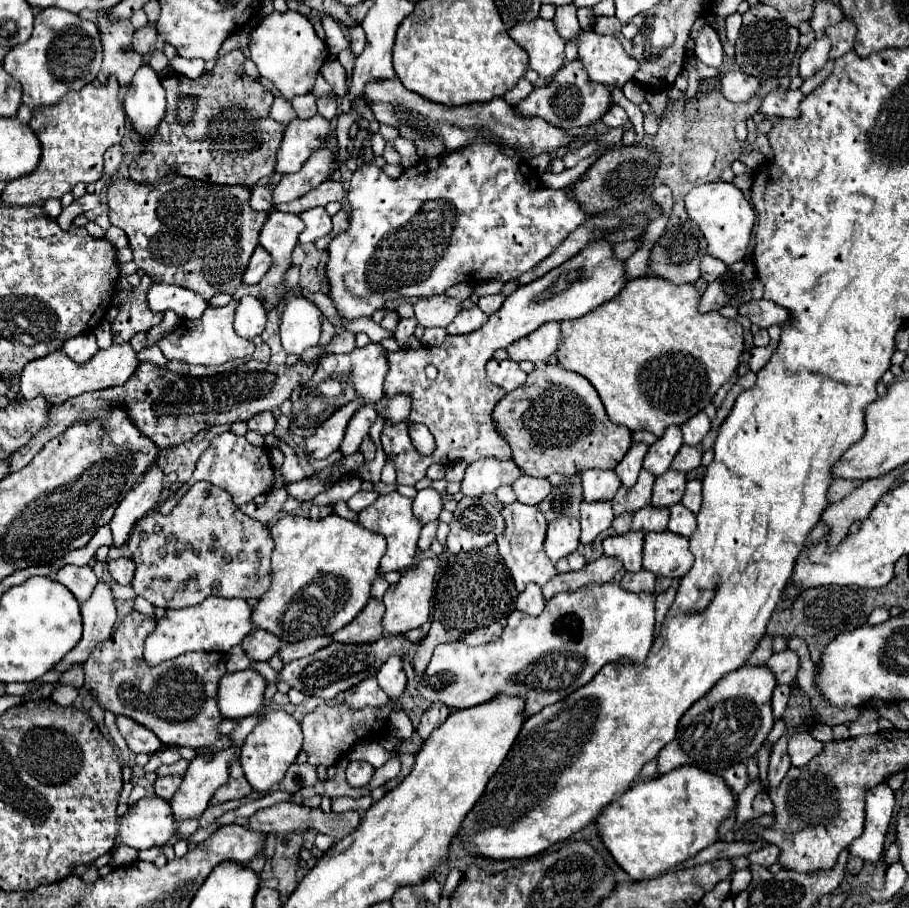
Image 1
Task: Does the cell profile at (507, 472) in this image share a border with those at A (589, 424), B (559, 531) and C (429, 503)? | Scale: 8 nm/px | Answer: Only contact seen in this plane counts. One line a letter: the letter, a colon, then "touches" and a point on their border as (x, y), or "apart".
A: touches (517, 465)
B: apart
C: apart

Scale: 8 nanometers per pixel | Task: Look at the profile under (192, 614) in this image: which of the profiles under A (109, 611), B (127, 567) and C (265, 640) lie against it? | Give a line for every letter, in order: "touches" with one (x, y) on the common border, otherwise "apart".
A: apart
B: apart
C: touches (246, 636)

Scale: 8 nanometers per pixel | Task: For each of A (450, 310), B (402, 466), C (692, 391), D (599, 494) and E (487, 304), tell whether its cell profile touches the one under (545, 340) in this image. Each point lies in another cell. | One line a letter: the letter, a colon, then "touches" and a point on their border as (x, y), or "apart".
A: apart
B: touches (532, 332)
C: touches (562, 338)
D: apart
E: apart

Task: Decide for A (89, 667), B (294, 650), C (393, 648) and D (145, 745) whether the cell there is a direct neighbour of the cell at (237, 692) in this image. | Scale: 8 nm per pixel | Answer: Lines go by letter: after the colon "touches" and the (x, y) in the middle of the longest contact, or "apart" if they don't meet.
A: touches (217, 695)
B: apart
C: touches (260, 673)
D: apart

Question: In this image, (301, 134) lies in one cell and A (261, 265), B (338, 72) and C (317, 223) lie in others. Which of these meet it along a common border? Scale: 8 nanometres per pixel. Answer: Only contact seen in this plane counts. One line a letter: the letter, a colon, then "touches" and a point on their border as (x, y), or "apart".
A: apart
B: apart
C: apart

